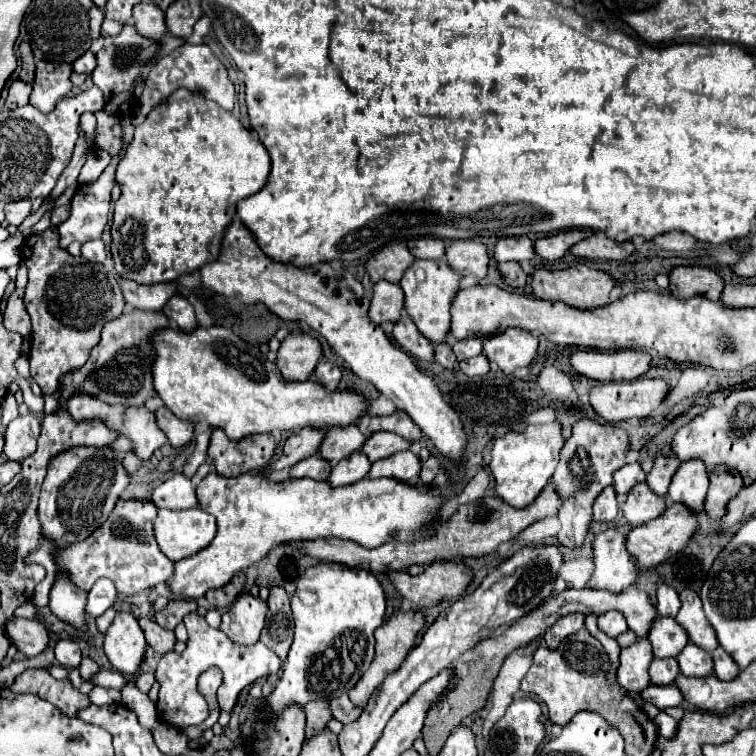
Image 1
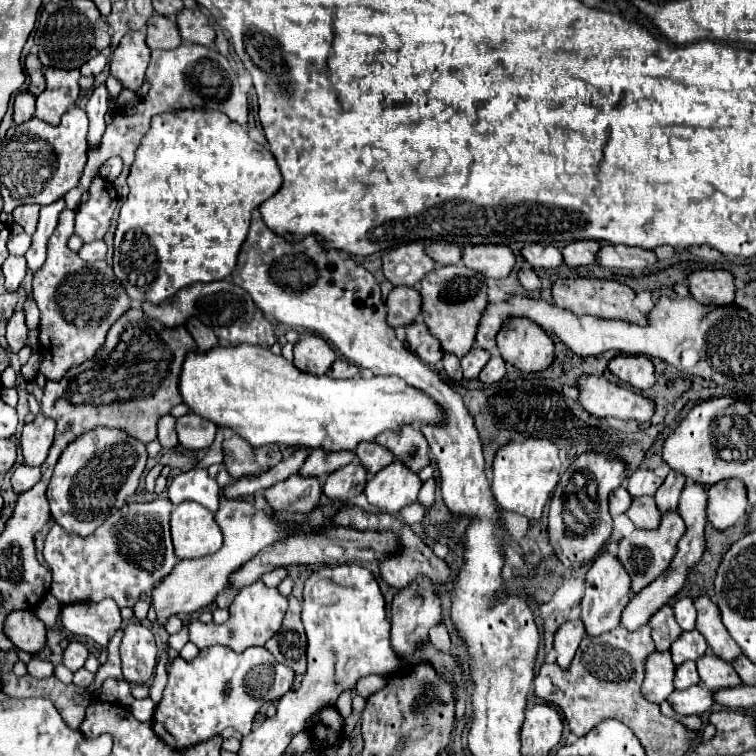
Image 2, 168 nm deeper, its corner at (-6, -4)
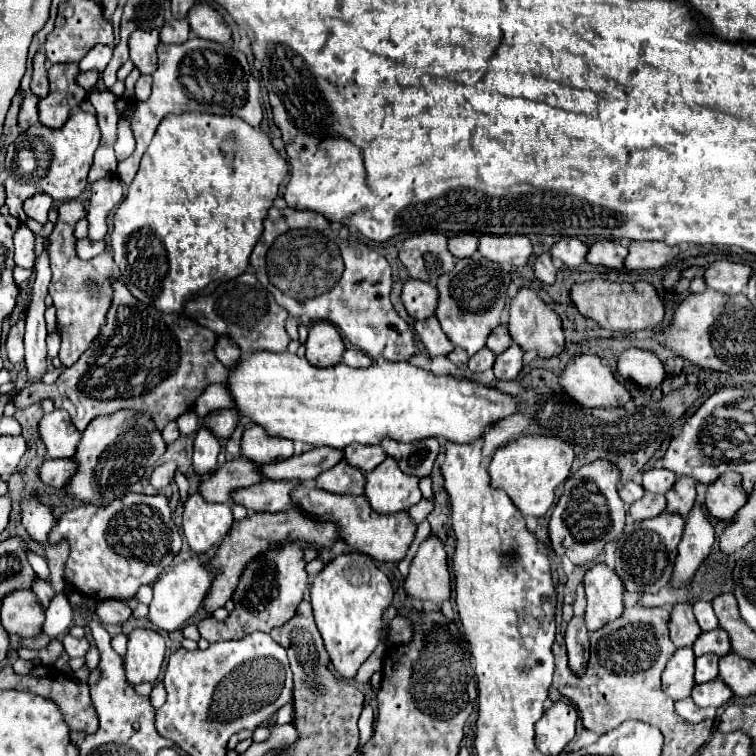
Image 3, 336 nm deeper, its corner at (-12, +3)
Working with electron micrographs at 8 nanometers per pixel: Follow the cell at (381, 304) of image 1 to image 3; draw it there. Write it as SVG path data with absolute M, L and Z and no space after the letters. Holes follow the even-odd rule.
M408 279L402 289L402 301L414 319L428 319L438 307L438 289L426 281Z

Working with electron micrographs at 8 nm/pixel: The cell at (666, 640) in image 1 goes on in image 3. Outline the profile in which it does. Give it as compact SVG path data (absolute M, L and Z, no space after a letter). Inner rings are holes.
M716 629L716 631L712 631L712 633L702 633L698 639L696 639L696 643L694 643L694 653L700 657L700 655L706 655L706 653L714 653L714 655L718 655L718 657L724 657L724 655L728 655L730 651L732 651L732 647L730 647L730 637L728 637L728 633L724 631L724 629Z

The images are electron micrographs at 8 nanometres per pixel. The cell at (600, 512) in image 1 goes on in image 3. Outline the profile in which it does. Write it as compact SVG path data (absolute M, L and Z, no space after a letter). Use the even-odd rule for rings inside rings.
M628 481L628 483L624 483L624 485L618 487L618 493L620 493L620 499L626 501L626 505L632 505L632 503L636 503L638 499L642 499L646 491L644 491L642 485L638 485L638 483L634 483L634 481Z

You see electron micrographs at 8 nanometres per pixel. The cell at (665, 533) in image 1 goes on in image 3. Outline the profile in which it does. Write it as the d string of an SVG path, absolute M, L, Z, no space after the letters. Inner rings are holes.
M662 513L654 519L628 523L624 527L622 537L618 541L618 557L614 571L622 579L626 591L658 593L664 585L670 583L682 531L684 531L684 519L676 517L674 513Z

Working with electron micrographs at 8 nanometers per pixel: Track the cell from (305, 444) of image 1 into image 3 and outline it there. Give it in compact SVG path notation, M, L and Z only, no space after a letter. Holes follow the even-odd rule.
M238 457L238 459L224 463L214 473L206 475L204 481L200 481L198 485L198 493L208 503L228 503L232 491L250 487L258 481L260 481L260 475L254 463L244 457Z

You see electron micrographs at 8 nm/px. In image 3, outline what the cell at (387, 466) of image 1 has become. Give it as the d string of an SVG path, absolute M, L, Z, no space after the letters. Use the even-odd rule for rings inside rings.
M386 457L380 467L366 475L364 495L378 513L406 511L422 499L416 477L400 473L400 467L392 457Z

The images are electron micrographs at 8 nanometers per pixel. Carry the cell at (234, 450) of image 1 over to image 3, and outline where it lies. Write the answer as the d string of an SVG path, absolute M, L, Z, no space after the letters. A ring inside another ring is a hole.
M260 425L246 427L242 437L242 455L256 463L284 461L294 455L292 441L270 437Z

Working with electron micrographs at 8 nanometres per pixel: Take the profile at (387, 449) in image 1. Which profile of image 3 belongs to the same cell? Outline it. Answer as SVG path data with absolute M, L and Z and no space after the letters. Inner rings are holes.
M348 445L344 449L344 461L348 465L358 467L364 473L374 471L382 461L384 461L384 453L380 449L380 445L376 449L368 449L368 445Z

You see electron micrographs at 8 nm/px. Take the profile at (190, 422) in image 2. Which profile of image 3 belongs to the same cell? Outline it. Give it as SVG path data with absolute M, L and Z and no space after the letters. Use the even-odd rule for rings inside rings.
M220 409L220 411L212 411L208 417L204 417L204 423L216 433L216 437L220 439L228 439L232 437L234 429L238 427L240 415L236 409Z

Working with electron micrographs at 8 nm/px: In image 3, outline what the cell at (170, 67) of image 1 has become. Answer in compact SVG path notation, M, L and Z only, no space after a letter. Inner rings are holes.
M190 37L182 45L158 45L158 69L152 73L152 95L146 101L136 103L136 113L132 117L132 133L136 137L136 151L132 157L122 161L116 169L116 175L126 185L132 183L140 159L150 145L156 127L168 113L212 113L212 115L232 115L248 121L252 127L260 127L262 123L262 107L258 103L260 85L250 75L246 59L242 59L236 51L222 47L218 43ZM196 53L200 55L196 61ZM224 57L230 57L230 79L224 79Z

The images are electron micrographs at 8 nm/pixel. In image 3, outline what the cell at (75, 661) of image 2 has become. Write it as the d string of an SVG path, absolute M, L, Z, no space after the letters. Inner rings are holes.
M68 633L64 635L62 643L64 643L64 647L66 647L68 657L84 657L86 651L88 651L88 647L90 647L90 643L88 643L86 639L76 639L76 637L68 635Z

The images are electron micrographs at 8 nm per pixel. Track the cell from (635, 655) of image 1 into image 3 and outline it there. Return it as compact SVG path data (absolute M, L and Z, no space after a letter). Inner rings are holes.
M682 647L668 661L668 665L662 673L662 689L670 699L680 701L680 699L686 699L692 695L692 689L696 685L694 659L696 659L694 651L690 647Z

